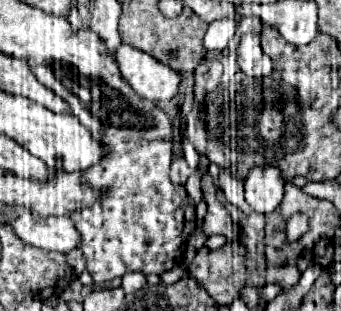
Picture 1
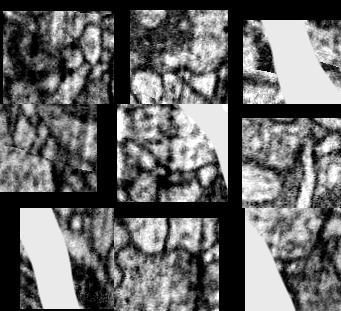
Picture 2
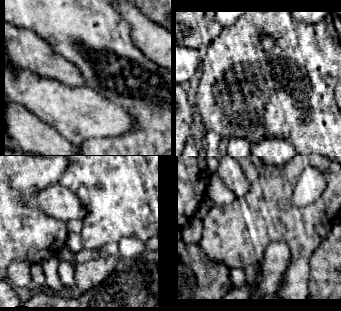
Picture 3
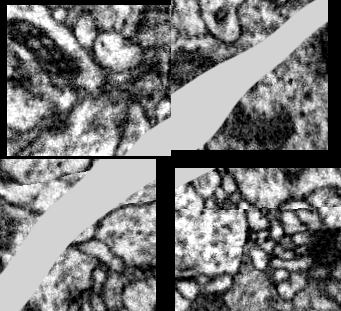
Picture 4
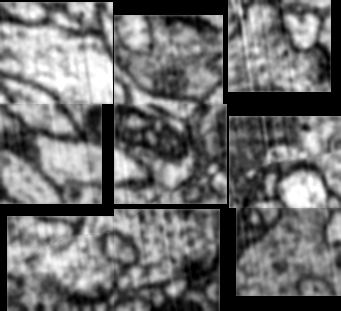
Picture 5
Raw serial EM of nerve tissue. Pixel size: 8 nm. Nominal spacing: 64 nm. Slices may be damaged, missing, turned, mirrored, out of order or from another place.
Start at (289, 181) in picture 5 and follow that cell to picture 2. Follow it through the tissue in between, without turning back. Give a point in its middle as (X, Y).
(148, 88)

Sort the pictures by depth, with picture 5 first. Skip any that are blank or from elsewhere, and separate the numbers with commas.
5, 3, 1, 2, 4

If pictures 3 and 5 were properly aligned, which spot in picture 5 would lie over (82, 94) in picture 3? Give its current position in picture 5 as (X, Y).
(65, 139)

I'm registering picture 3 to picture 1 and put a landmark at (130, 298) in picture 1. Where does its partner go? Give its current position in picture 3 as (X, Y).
(122, 263)

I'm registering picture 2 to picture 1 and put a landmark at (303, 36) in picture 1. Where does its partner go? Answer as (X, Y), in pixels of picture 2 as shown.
(154, 247)

